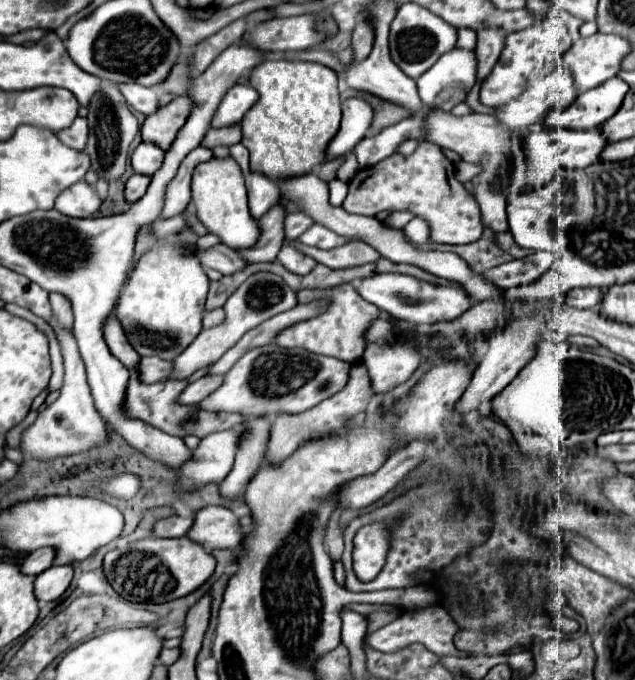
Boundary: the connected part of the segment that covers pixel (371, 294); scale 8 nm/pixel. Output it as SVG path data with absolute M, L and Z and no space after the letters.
M382 273L364 279L358 287L358 293L368 301L374 303L380 311L394 315L396 319L404 319L410 323L440 323L458 319L470 307L470 295L464 289L454 287L436 287L424 281L418 281L410 275L396 275L396 273Z

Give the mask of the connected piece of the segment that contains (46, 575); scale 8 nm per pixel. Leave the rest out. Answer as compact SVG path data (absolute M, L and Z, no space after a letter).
M52 565L48 571L42 571L34 579L34 591L38 601L48 603L56 601L70 585L74 567L72 565Z

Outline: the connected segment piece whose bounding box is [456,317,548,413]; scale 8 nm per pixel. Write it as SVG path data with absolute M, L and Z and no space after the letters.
M530 317L530 319L520 319L520 321L512 321L504 331L496 333L490 337L488 341L488 351L486 355L482 357L482 361L478 363L474 375L472 375L472 381L468 385L468 389L464 391L462 399L458 401L458 411L464 413L464 411L478 411L480 409L480 403L484 401L490 401L496 393L500 393L514 377L516 373L534 357L534 351L536 351L536 343L542 339L542 333L546 331L546 323L542 317Z

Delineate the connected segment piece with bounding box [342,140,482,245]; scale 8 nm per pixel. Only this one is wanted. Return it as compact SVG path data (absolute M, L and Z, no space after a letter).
M421 141L408 157L390 155L374 167L358 171L350 179L350 191L342 203L346 211L374 217L380 211L410 211L424 219L430 227L430 237L438 244L464 245L482 236L482 222L476 199L466 191L455 175L455 165L429 141Z

